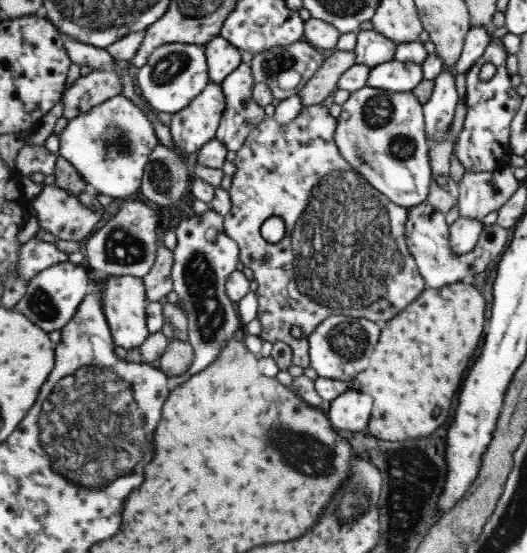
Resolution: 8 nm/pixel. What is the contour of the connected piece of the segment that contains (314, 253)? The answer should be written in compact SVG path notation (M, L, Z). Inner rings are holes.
M322 104L304 107L300 116L284 126L280 124L274 116L265 117L265 119L253 130L249 138L246 139L242 148L236 153L234 164L236 171L232 176L232 185L229 188L233 207L225 217L225 231L236 241L241 247L241 262L244 266L253 271L254 278L258 281L259 287L255 292L259 300L259 313L257 319L261 323L261 337L268 342L287 342L293 350L293 364L302 368L311 366L309 353L309 336L316 330L322 321L325 321L332 315L348 315L354 318L367 318L381 325L392 320L398 312L402 312L402 308L412 302L425 288L425 282L417 271L414 259L408 252L405 236L404 223L406 221L406 209L392 202L388 196L376 190L366 179L360 174L343 156L336 142L337 134L337 118L330 116L330 110ZM272 216L280 216L286 222L287 233L284 240L277 243L264 240L261 233L262 224L272 218ZM299 326L303 331L303 337L294 338L292 336L292 328Z

